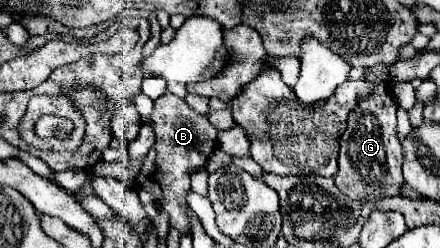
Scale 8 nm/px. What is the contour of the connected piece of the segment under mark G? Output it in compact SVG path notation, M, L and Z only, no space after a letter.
M374 65L368 69L366 81L374 83L374 91L368 97L358 99L358 105L350 111L348 127L340 139L338 173L334 181L338 189L356 201L376 201L382 197L392 197L400 193L402 179L402 147L396 131L396 101L392 89L384 83L390 65Z

